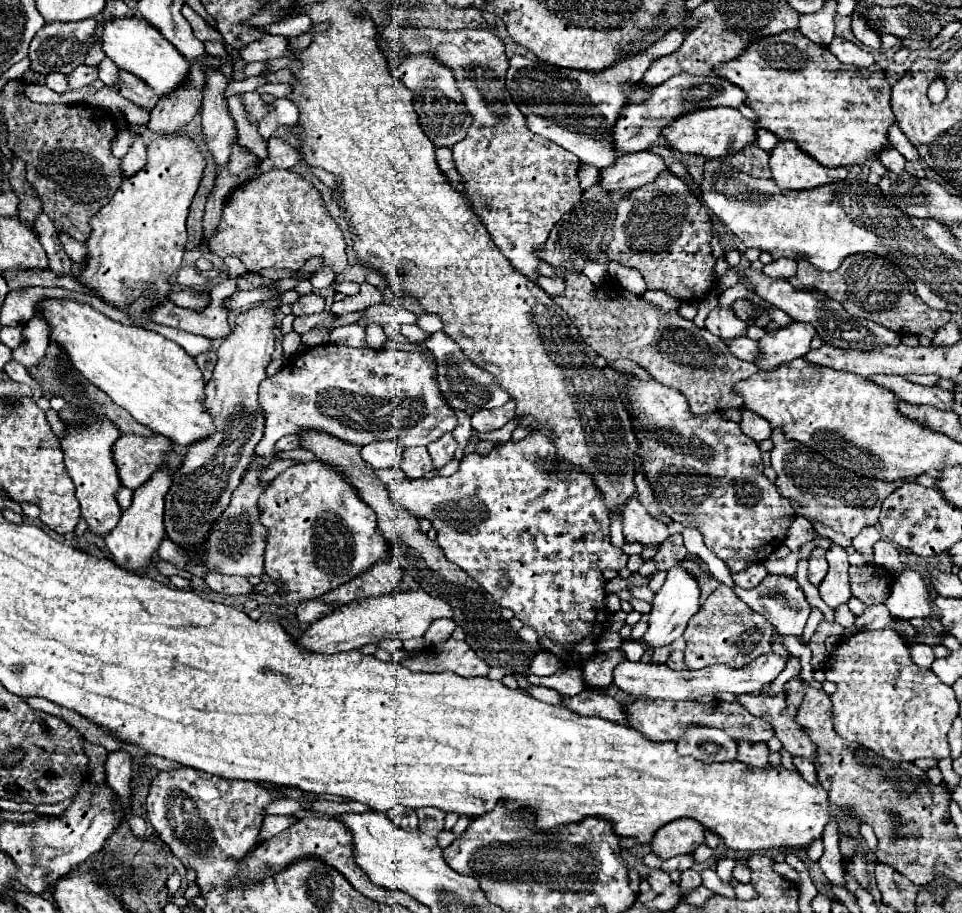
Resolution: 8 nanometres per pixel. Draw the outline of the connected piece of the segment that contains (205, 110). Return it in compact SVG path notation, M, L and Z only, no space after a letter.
M208 71L204 99L202 99L202 111L200 111L204 141L216 159L218 171L230 159L232 141L234 141L234 133L236 133L234 119L230 117L228 103L224 97L226 85L228 85L228 81L220 71Z

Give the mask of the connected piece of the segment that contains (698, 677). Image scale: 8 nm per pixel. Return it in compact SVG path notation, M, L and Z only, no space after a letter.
M772 641L772 653L754 659L744 669L732 669L728 665L710 665L700 671L674 671L674 669L668 669L666 665L652 665L652 663L644 663L644 661L638 661L638 663L624 661L614 669L614 683L618 689L630 693L632 697L696 701L704 695L714 695L714 693L722 693L722 691L728 691L734 695L760 691L764 685L772 683L782 673L782 669L786 667L786 661L788 661L788 653L786 653L784 645Z

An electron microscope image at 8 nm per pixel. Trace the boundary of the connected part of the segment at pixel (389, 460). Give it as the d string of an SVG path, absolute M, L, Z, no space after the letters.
M384 439L384 441L364 445L360 455L374 469L388 469L388 467L398 467L402 451L404 447L400 447L400 443L396 443L394 439Z

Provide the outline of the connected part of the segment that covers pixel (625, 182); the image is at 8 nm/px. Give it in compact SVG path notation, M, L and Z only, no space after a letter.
M650 151L622 155L620 159L616 159L612 167L606 167L604 171L600 171L600 179L596 183L610 193L632 191L636 187L652 183L662 169L666 169L662 157Z

